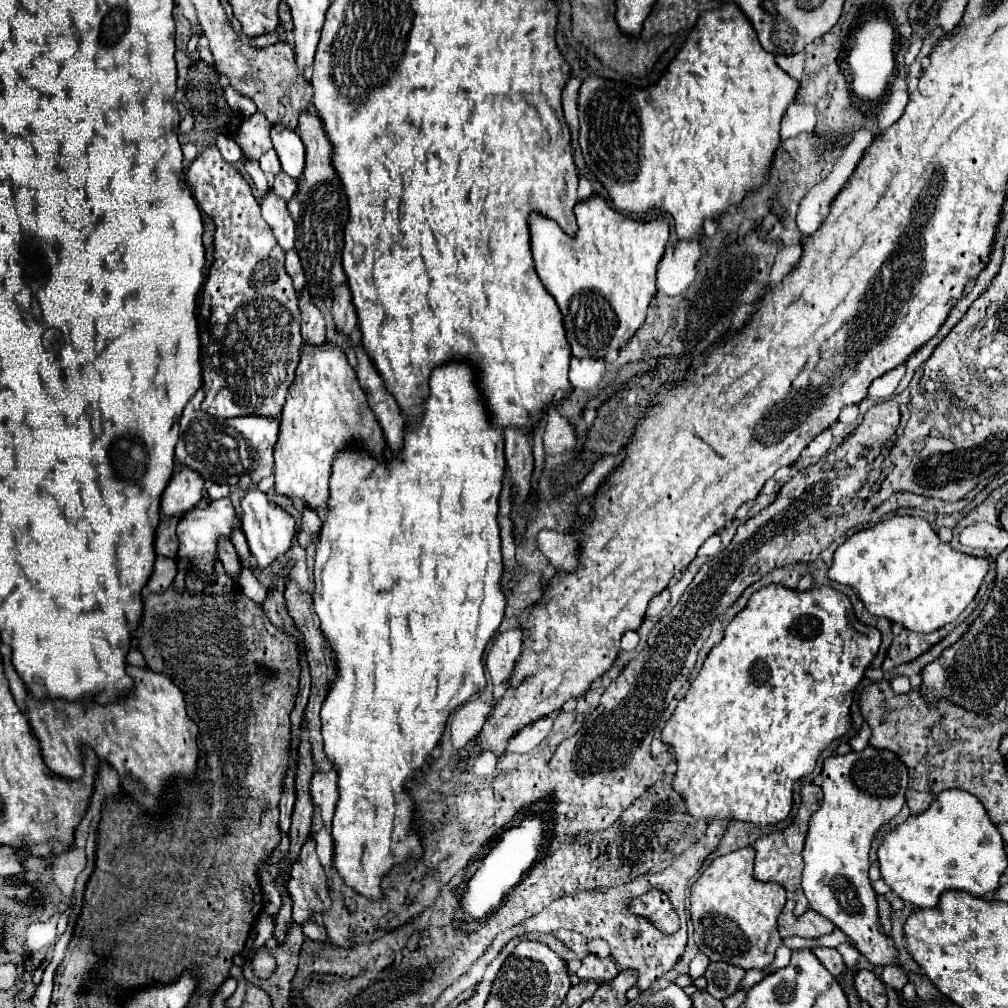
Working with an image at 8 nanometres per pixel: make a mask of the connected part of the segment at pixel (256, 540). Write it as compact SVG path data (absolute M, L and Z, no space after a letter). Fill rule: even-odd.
M249 489L247 495L241 501L241 507L243 507L243 515L241 515L241 519L243 519L243 533L247 537L249 549L251 549L253 557L257 559L257 567L265 569L273 561L277 561L283 553L287 553L291 549L293 537L297 535L295 519L289 513L285 513L283 509L275 507L273 503L269 503L267 495L263 491L259 491L259 489Z

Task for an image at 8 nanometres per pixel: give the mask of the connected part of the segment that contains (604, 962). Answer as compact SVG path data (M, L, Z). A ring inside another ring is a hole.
M589 953L581 963L583 965L577 971L577 975L581 979L593 979L597 983L603 983L603 981L613 979L619 973L613 957L597 957L597 955Z

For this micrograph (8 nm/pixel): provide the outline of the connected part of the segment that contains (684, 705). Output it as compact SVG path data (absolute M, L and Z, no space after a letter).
M767 585L761 587L757 593L753 593L747 601L747 607L733 617L733 621L725 629L725 637L721 643L717 643L711 653L707 655L697 679L689 687L687 695L679 701L675 713L665 723L661 739L673 747L675 759L677 759L677 773L673 779L673 789L679 791L685 797L687 811L695 819L741 819L755 825L767 825L767 823L779 823L783 821L791 807L793 807L793 787L795 783L809 775L815 769L817 757L829 747L833 741L841 739L851 729L851 705L857 685L861 683L867 667L875 659L881 645L881 633L869 625L861 625L857 617L853 617L853 605L849 597L833 587L817 587L809 591L795 591L785 585Z

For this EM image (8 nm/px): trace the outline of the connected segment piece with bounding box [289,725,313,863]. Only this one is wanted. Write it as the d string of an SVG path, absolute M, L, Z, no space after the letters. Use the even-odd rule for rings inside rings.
M303 725L301 745L299 745L299 773L295 779L297 801L293 809L293 823L289 829L291 839L291 863L297 859L301 845L305 843L311 831L311 817L313 817L313 797L311 797L311 779L313 779L313 759L311 759L311 743L307 741L307 727Z

